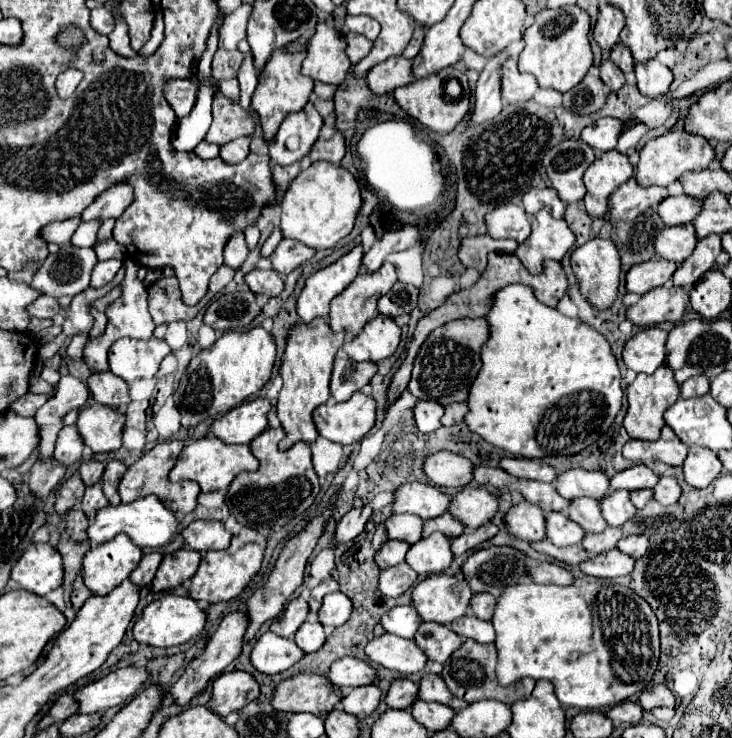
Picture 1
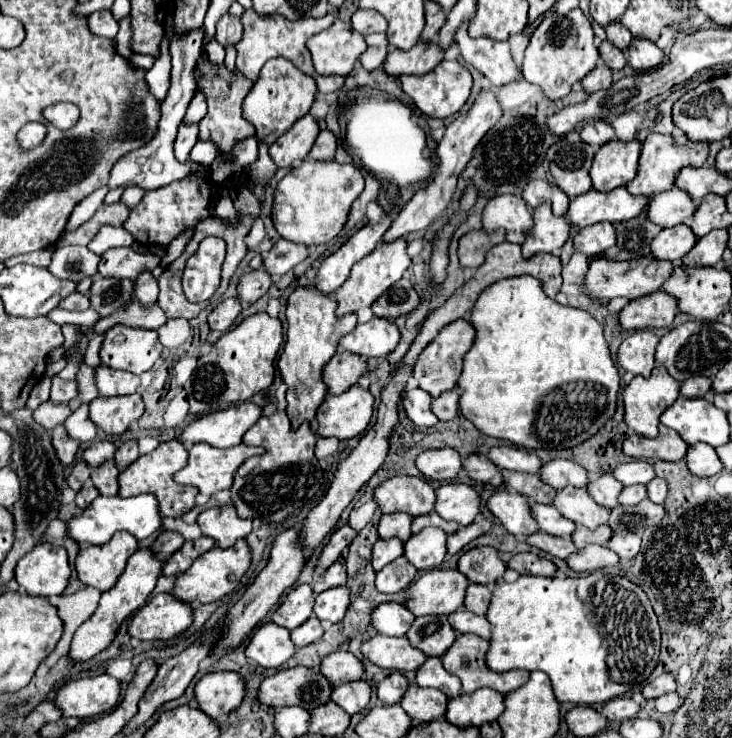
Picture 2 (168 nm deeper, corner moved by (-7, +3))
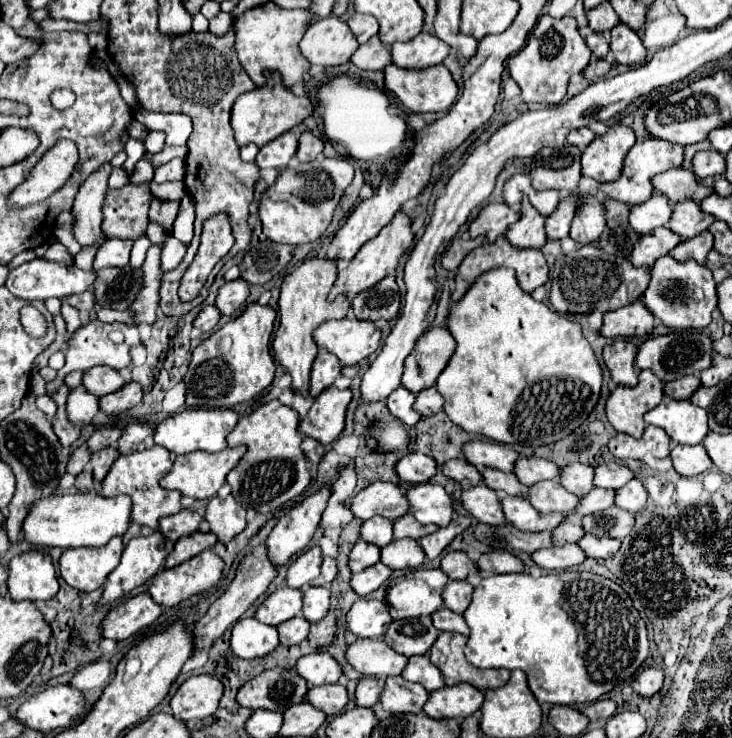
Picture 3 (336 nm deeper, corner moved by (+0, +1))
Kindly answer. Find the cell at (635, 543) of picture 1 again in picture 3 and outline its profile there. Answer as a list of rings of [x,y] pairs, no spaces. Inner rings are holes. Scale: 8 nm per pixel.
[[[588,533],[578,541],[578,545],[588,557],[596,557],[596,559],[608,559],[620,549],[620,541],[618,539],[594,537],[594,535],[588,535]]]

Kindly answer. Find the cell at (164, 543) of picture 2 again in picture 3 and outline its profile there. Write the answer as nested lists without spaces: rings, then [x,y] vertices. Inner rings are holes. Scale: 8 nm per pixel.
[[[182,509],[176,515],[164,517],[160,519],[160,531],[166,539],[170,541],[178,541],[182,535],[190,535],[194,531],[198,531],[198,525],[204,521],[204,515],[198,511],[190,511],[190,509]]]

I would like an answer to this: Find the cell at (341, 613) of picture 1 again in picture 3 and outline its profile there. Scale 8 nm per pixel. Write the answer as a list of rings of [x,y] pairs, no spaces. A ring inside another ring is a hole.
[[[306,587],[302,593],[302,615],[306,621],[320,621],[330,607],[330,589],[324,587]]]

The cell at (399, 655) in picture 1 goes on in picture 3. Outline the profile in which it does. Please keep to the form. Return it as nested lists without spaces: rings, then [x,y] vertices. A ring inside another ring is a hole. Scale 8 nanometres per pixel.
[[[380,637],[378,639],[356,639],[346,649],[346,661],[364,675],[388,677],[400,675],[408,663],[404,655],[392,651]]]

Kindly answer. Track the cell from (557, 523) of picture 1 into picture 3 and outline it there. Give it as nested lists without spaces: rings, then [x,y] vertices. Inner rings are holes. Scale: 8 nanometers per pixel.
[[[506,495],[504,499],[500,499],[500,505],[508,523],[518,527],[520,531],[552,531],[552,527],[558,527],[562,523],[560,513],[540,513],[520,497]]]

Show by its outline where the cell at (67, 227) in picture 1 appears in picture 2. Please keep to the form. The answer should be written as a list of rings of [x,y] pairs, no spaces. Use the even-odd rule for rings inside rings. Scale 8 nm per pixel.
[[[105,187],[105,189],[97,189],[95,193],[91,193],[89,197],[85,197],[85,199],[73,209],[73,213],[71,213],[69,221],[67,221],[65,231],[75,231],[75,229],[79,229],[79,225],[83,225],[85,221],[89,221],[89,219],[97,213],[97,209],[103,205],[103,199],[105,199],[107,191],[109,191],[107,187]]]

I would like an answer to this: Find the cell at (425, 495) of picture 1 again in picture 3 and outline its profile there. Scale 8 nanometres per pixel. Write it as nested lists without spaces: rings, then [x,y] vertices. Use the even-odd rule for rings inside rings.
[[[376,481],[352,497],[350,509],[354,517],[362,521],[372,519],[374,515],[396,521],[398,517],[408,513],[408,501],[404,499],[404,489],[400,489],[398,485]]]

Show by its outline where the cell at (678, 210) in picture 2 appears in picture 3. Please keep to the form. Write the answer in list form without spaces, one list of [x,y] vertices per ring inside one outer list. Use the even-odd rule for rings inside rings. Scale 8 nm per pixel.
[[[652,195],[646,203],[634,205],[630,209],[630,227],[638,231],[638,235],[644,235],[656,227],[664,227],[668,223],[668,215],[672,211],[672,205],[662,195]]]

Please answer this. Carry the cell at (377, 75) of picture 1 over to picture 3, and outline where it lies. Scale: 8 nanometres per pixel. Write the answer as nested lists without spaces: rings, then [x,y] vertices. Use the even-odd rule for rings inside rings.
[[[422,31],[412,41],[392,45],[392,63],[406,69],[422,69],[442,63],[450,53],[450,47],[430,31]]]

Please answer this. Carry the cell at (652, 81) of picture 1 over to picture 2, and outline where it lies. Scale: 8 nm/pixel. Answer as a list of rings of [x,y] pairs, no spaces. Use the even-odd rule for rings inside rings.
[[[633,39],[631,47],[629,47],[629,53],[625,53],[625,55],[627,55],[629,67],[633,67],[637,73],[653,71],[665,59],[663,51],[655,43],[651,43],[647,39]]]

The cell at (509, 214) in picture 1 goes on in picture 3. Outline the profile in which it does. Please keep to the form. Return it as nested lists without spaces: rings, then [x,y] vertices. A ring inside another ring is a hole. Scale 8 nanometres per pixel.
[[[490,203],[486,205],[478,217],[470,223],[468,233],[470,237],[478,237],[484,235],[488,243],[492,243],[498,235],[502,235],[510,223],[514,223],[516,219],[520,219],[520,215],[516,211],[512,211],[506,203]]]

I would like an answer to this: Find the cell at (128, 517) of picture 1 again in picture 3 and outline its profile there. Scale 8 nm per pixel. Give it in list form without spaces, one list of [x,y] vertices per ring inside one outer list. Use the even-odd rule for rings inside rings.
[[[92,493],[50,495],[32,503],[22,523],[22,533],[24,539],[36,547],[100,547],[112,537],[126,533],[130,525],[130,507],[132,501],[128,499],[128,495],[118,495],[110,499]]]

